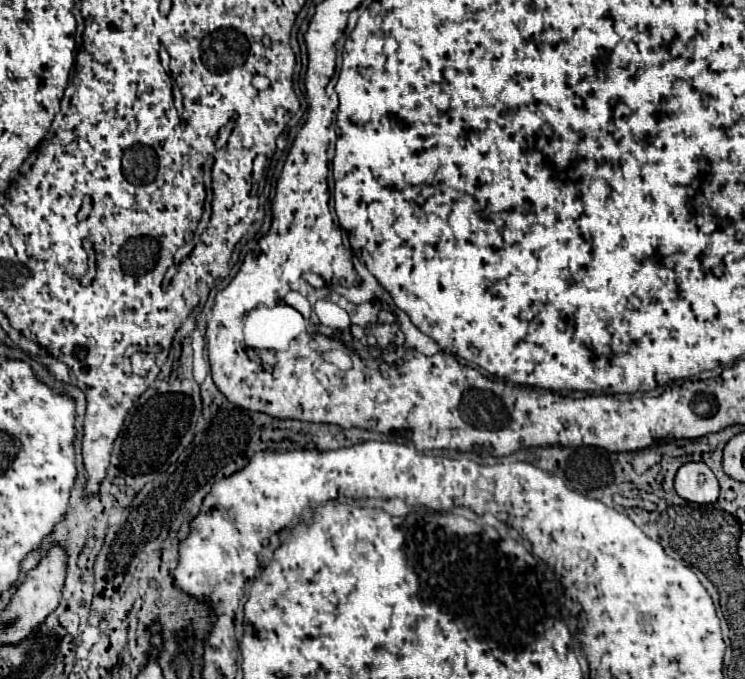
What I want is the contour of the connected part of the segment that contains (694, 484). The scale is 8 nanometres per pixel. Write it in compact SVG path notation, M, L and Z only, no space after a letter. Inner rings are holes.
M704 462L682 464L674 478L676 492L696 504L712 504L718 500L718 480ZM704 478L704 482L700 482Z

